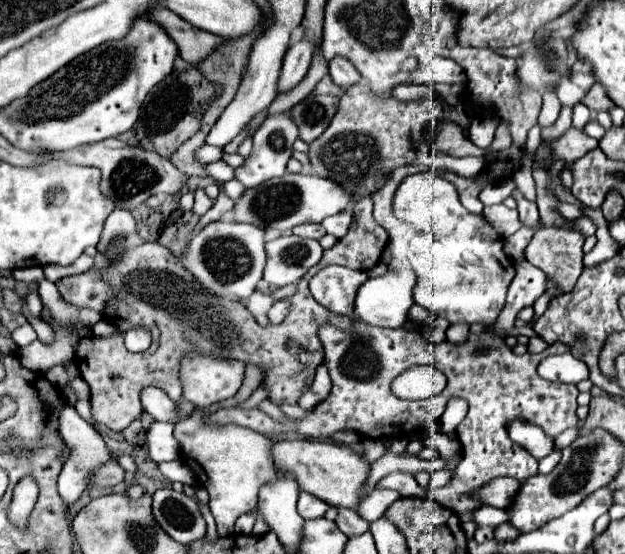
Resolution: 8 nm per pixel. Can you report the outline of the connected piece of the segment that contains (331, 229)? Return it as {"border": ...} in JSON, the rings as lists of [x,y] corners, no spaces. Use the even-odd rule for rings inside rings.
{"border":[[[346,210],[346,212],[340,212],[338,216],[330,216],[330,218],[322,220],[322,226],[326,228],[328,234],[342,238],[348,232],[350,222],[352,222],[352,210]]]}

